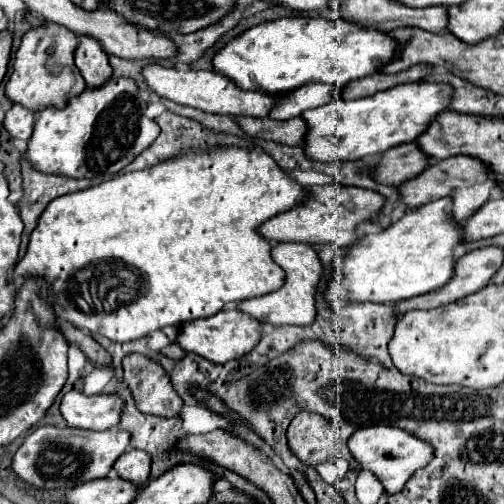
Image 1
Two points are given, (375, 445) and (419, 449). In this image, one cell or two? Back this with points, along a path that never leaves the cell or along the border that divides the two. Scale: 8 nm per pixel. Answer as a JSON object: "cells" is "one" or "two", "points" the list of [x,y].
{"cells":"one","points":[[392,443],[396,450],[409,447]]}

